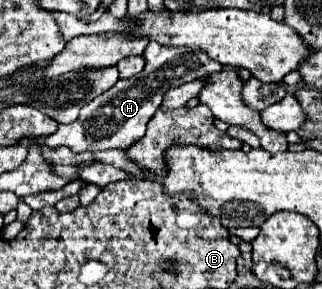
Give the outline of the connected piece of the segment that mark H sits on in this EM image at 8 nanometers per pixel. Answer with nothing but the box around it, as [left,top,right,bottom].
[37,41,221,151]

